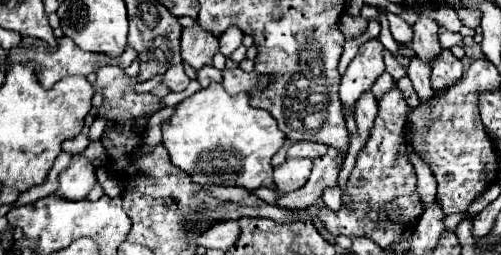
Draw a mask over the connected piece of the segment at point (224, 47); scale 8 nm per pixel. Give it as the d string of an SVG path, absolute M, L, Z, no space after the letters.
M237 26L227 28L227 30L219 36L219 52L221 52L223 56L231 56L231 52L241 46L241 38L243 38L243 32L241 32Z

